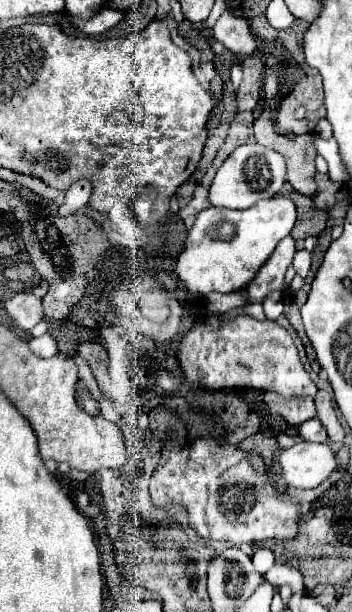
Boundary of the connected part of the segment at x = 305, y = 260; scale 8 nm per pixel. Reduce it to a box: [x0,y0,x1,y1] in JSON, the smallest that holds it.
[294,249,312,279]

